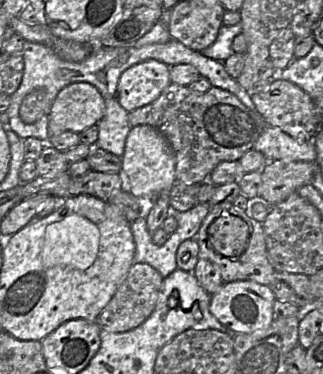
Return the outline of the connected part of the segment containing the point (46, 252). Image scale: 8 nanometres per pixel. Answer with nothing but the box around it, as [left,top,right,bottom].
[42,214,99,269]

